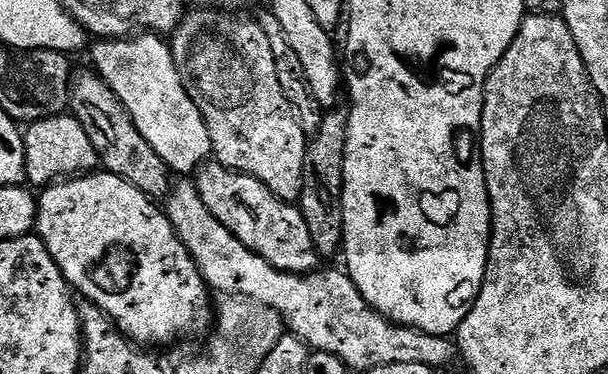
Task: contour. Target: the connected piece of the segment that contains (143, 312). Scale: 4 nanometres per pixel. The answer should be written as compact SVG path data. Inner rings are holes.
M92 171L46 186L38 194L37 204L37 235L45 243L49 255L53 255L68 285L80 298L83 296L111 318L123 336L140 347L163 347L159 345L171 345L186 333L212 328L212 294L197 263L185 243L181 243L166 212L160 206L158 209L155 206L158 204L133 187L133 183L106 171Z

